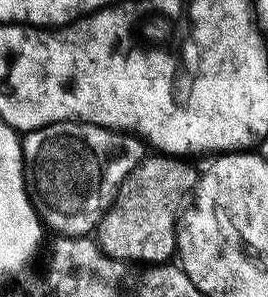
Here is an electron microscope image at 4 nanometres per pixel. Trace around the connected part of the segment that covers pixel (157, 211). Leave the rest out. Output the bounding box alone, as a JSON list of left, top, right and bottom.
[97,155,200,263]

